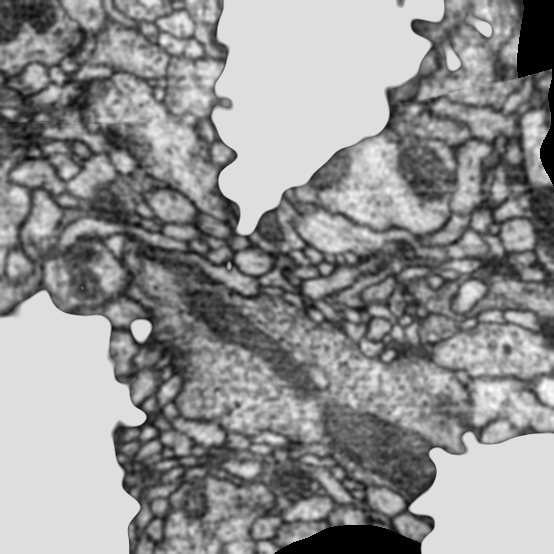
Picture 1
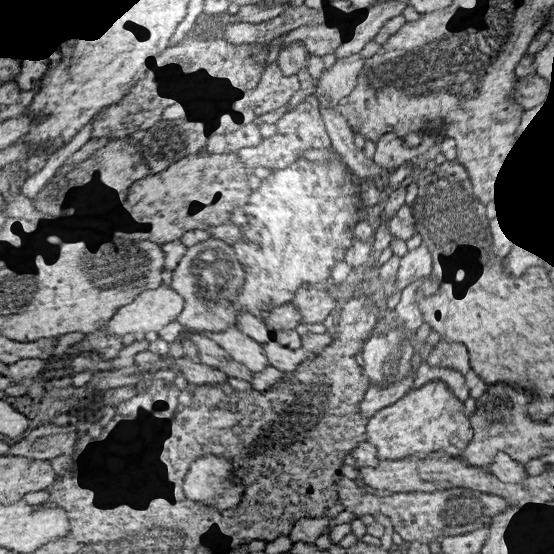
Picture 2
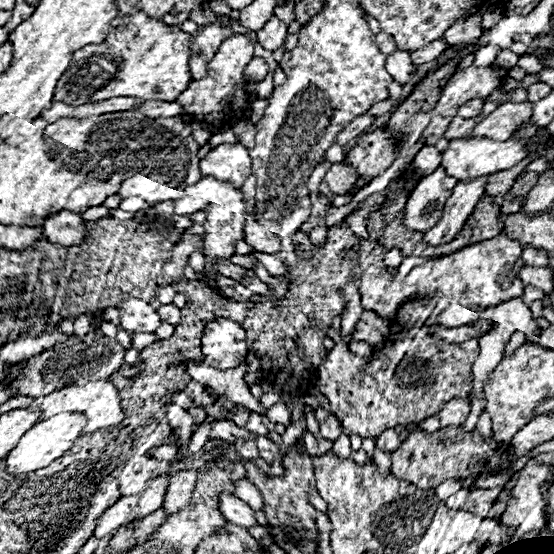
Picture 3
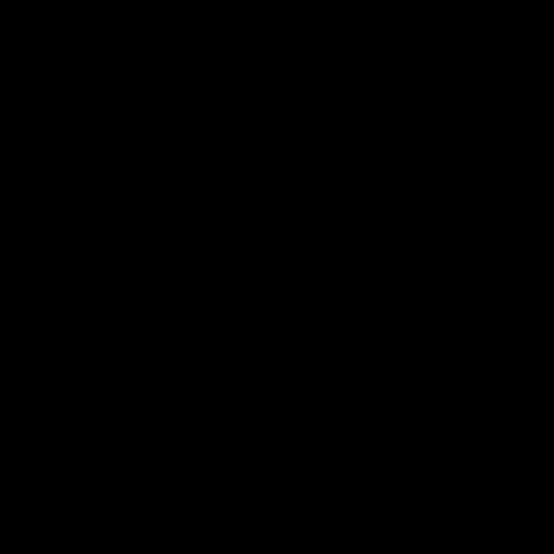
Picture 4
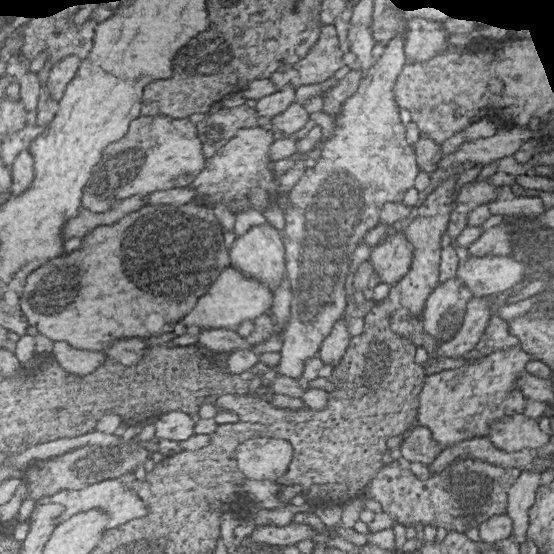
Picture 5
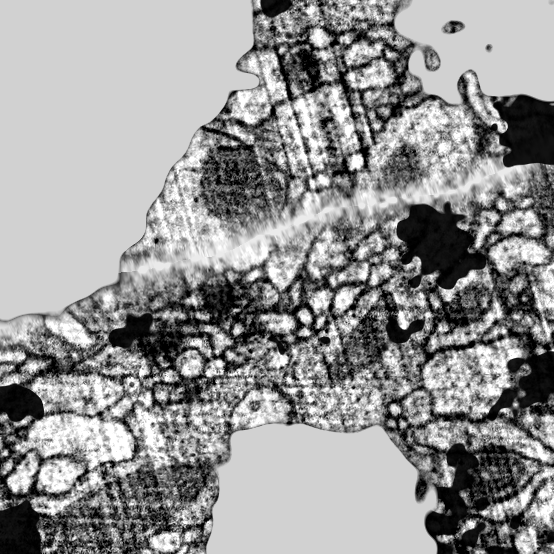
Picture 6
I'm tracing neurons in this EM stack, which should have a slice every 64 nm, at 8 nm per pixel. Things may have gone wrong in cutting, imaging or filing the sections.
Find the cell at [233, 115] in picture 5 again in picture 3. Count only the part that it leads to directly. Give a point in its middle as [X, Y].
[203, 46]

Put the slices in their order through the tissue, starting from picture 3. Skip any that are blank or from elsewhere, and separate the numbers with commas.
3, 5, 6, 2, 1

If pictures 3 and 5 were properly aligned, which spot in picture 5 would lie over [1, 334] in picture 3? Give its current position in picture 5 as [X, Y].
[37, 437]

